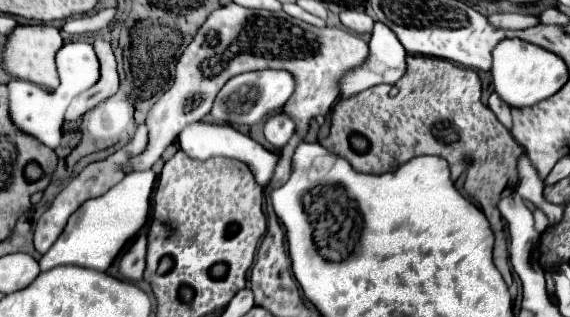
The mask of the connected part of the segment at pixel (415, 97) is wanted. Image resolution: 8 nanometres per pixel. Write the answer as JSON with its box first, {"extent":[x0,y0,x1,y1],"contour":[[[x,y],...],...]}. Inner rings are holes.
{"extent":[320,55,524,285],"contour":[[[408,55],[408,69],[396,85],[376,85],[348,99],[340,99],[334,105],[332,131],[320,141],[320,145],[330,153],[344,157],[356,171],[362,173],[394,171],[418,155],[444,157],[450,165],[454,181],[460,173],[466,173],[466,191],[474,201],[478,201],[496,235],[494,265],[502,273],[504,281],[512,285],[508,245],[498,201],[500,193],[508,187],[510,177],[516,177],[516,159],[524,151],[494,119],[496,115],[480,101],[480,79],[476,71],[456,67],[446,59]],[[378,115],[396,115],[394,131],[388,131],[386,123],[380,123]],[[352,135],[368,139],[368,149],[362,153],[356,151],[350,145]]]}

